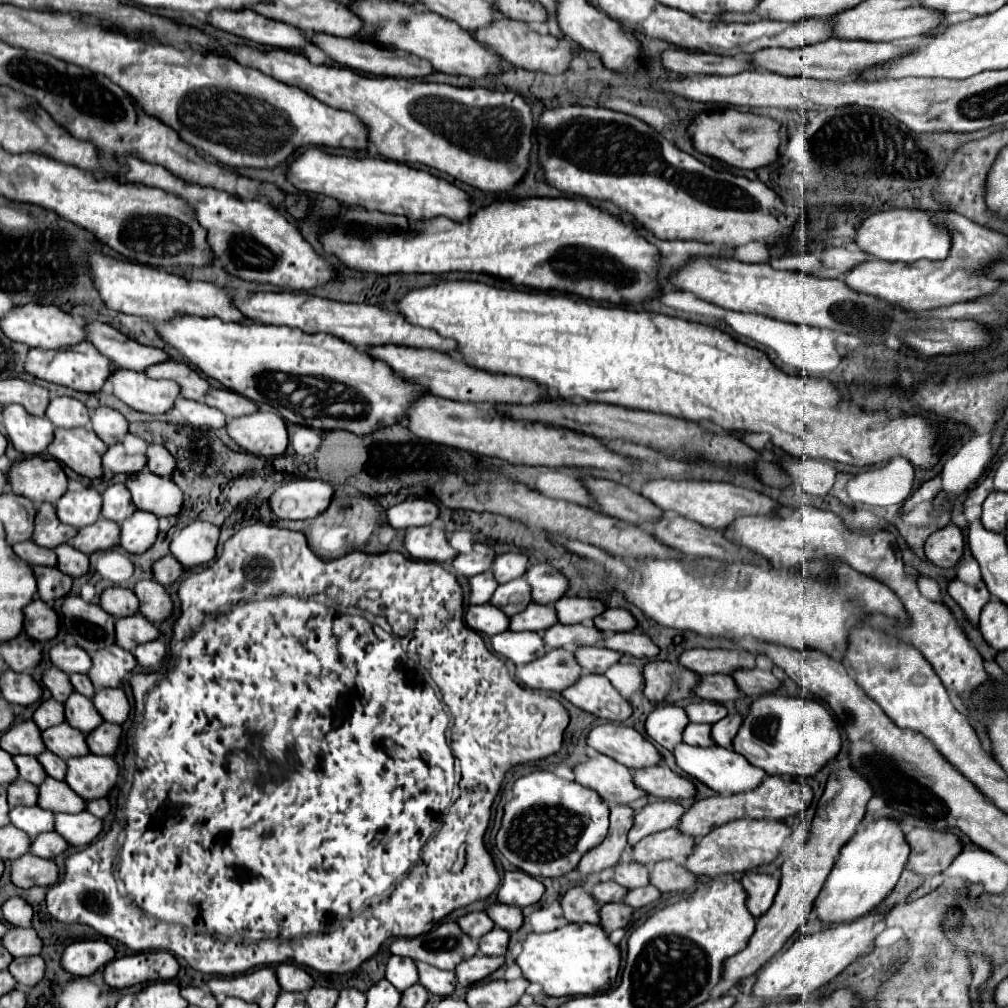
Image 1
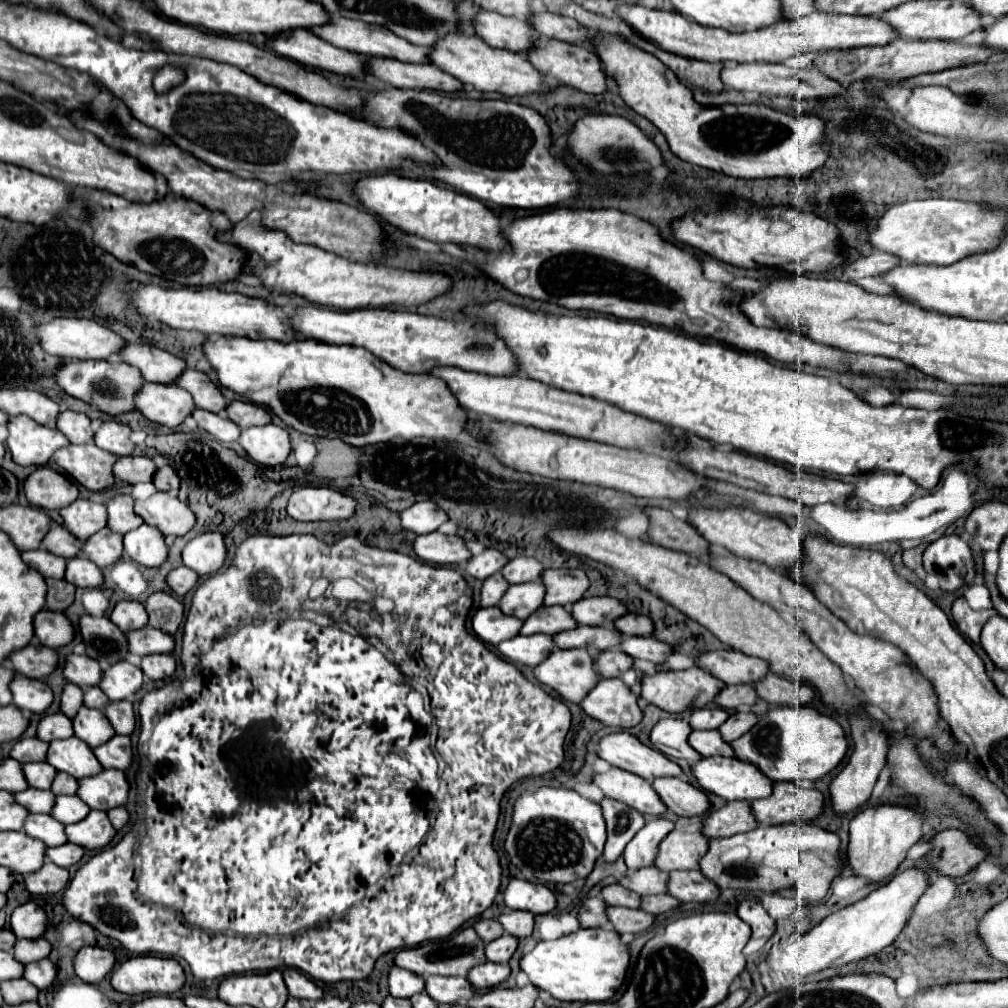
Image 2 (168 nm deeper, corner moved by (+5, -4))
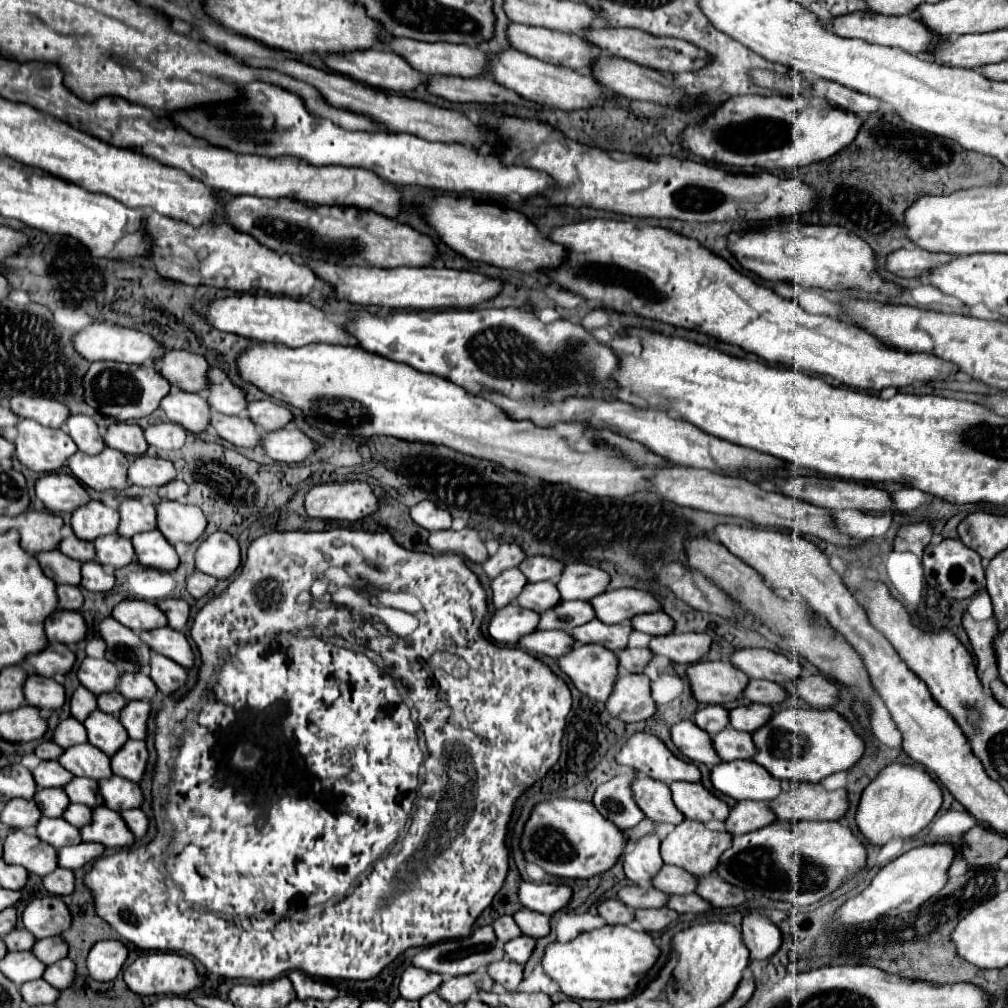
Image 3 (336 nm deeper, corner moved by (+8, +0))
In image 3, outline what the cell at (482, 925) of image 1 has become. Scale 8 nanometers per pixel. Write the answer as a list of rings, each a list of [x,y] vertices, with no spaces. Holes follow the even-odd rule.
[[[511,915],[499,917],[499,919],[493,923],[493,929],[495,929],[495,935],[497,935],[497,939],[499,939],[501,943],[507,943],[509,939],[515,939],[515,937],[523,935]]]

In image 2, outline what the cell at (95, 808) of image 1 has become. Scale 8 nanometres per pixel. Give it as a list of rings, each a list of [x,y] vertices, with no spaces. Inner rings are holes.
[[[114,807],[108,811],[108,819],[114,825],[114,829],[122,829],[128,821],[128,811],[124,807]]]

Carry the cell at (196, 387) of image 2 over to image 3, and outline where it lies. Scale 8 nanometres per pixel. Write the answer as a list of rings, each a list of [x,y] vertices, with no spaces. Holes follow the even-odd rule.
[[[213,367],[209,371],[211,387],[205,389],[205,399],[209,401],[211,409],[223,413],[223,415],[243,415],[247,409],[245,391],[237,387],[223,369]]]

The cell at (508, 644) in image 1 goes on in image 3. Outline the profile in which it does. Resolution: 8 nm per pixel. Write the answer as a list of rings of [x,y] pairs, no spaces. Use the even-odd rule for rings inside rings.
[[[535,631],[531,635],[525,635],[519,641],[519,647],[527,649],[535,655],[549,655],[549,657],[561,657],[569,653],[569,649],[575,645],[575,639],[567,631]]]

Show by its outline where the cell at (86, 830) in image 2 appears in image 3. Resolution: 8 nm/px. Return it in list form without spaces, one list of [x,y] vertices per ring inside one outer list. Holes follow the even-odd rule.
[[[109,807],[93,809],[93,821],[81,829],[81,835],[83,841],[95,841],[109,849],[125,849],[135,843],[135,835],[125,827],[121,813]]]

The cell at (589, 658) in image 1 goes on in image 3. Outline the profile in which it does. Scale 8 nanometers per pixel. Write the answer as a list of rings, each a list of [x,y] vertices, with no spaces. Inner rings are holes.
[[[649,647],[643,649],[623,649],[617,653],[619,657],[619,665],[621,669],[625,669],[627,673],[643,673],[645,667],[651,663],[653,659],[653,651]]]

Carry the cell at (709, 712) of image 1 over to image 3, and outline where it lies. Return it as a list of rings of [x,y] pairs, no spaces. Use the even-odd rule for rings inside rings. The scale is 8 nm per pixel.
[[[709,705],[695,713],[695,723],[711,735],[717,735],[729,725],[729,711],[721,705]]]

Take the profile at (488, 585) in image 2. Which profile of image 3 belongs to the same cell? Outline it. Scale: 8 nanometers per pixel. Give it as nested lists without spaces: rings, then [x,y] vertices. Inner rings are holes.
[[[517,567],[501,573],[491,583],[491,589],[493,589],[493,605],[497,609],[501,609],[501,607],[513,603],[513,599],[517,597],[517,593],[523,591],[525,583],[527,583],[527,577]]]

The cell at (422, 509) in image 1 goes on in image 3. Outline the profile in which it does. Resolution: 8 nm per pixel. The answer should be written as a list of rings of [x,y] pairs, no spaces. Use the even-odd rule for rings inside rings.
[[[421,501],[419,505],[415,505],[411,509],[411,519],[427,531],[451,529],[451,515],[431,501]]]

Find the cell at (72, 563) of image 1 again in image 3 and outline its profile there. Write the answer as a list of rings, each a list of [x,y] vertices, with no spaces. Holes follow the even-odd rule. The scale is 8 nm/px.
[[[95,561],[83,563],[81,575],[83,575],[81,587],[85,587],[91,593],[107,593],[107,591],[111,591],[115,587],[115,575],[109,573],[107,569],[103,569]]]

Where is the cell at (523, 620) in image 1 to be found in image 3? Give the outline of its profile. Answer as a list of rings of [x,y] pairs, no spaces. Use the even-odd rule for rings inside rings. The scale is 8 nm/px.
[[[561,601],[553,609],[541,613],[539,629],[571,631],[595,619],[595,609],[589,601]]]

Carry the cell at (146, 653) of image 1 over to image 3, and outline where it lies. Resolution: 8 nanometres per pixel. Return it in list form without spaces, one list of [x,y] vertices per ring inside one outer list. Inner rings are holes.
[[[153,653],[151,679],[157,683],[157,687],[163,695],[171,697],[175,691],[179,691],[187,683],[187,671],[185,671],[185,667],[177,665],[175,661],[161,657],[159,653]]]

